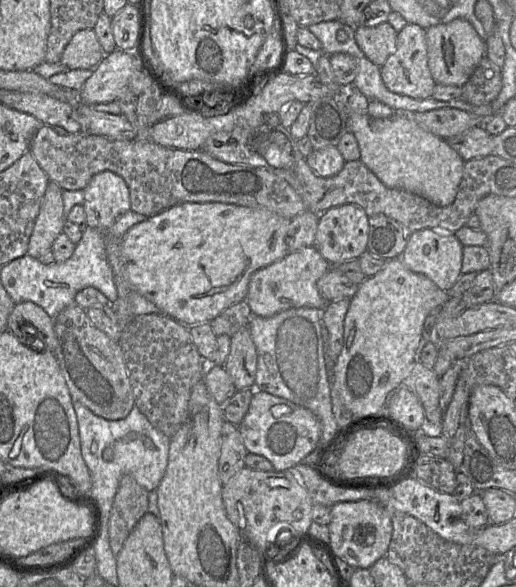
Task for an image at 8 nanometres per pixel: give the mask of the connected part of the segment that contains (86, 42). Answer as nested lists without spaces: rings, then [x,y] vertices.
[[[93,29],[78,31],[66,46],[60,63],[68,70],[92,69],[104,58],[96,33]]]

